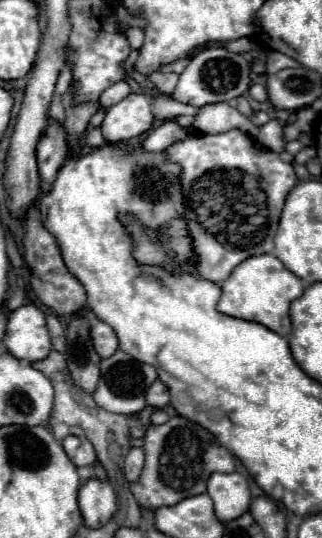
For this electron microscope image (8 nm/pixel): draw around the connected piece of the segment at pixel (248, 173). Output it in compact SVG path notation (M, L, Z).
M231 129L219 135L193 131L185 139L165 147L163 153L169 161L181 167L183 209L193 257L185 263L179 261L157 231L143 227L133 215L119 215L125 231L133 239L133 259L137 265L163 267L173 275L185 271L199 279L221 283L247 257L273 251L273 239L285 197L297 183L293 165L283 163L277 153L257 147L241 129Z

